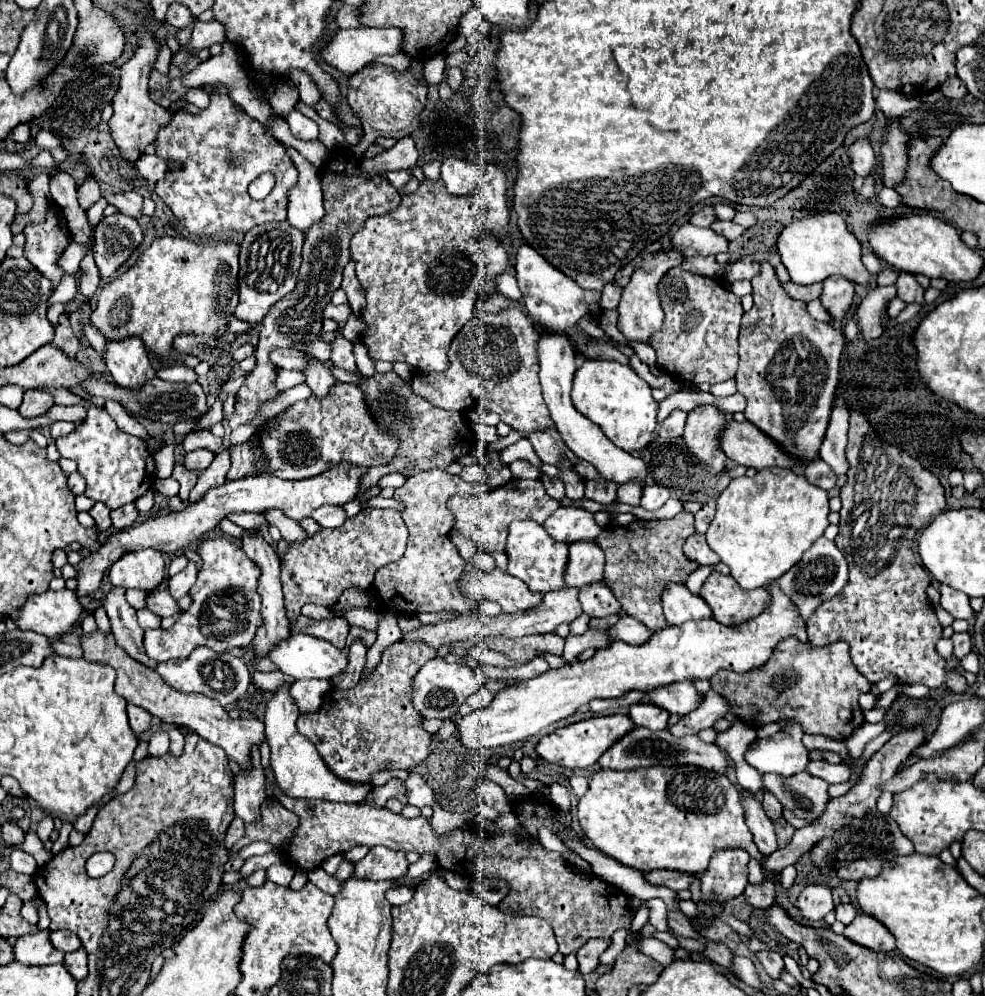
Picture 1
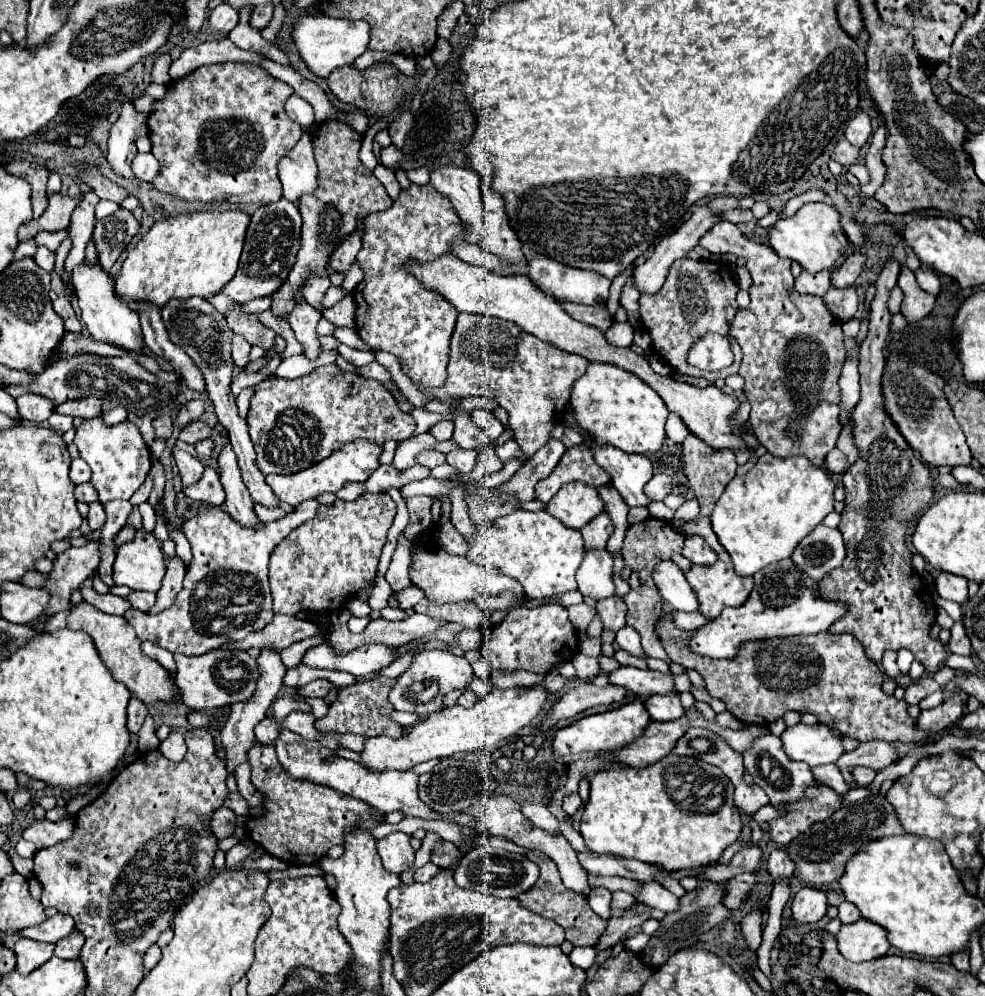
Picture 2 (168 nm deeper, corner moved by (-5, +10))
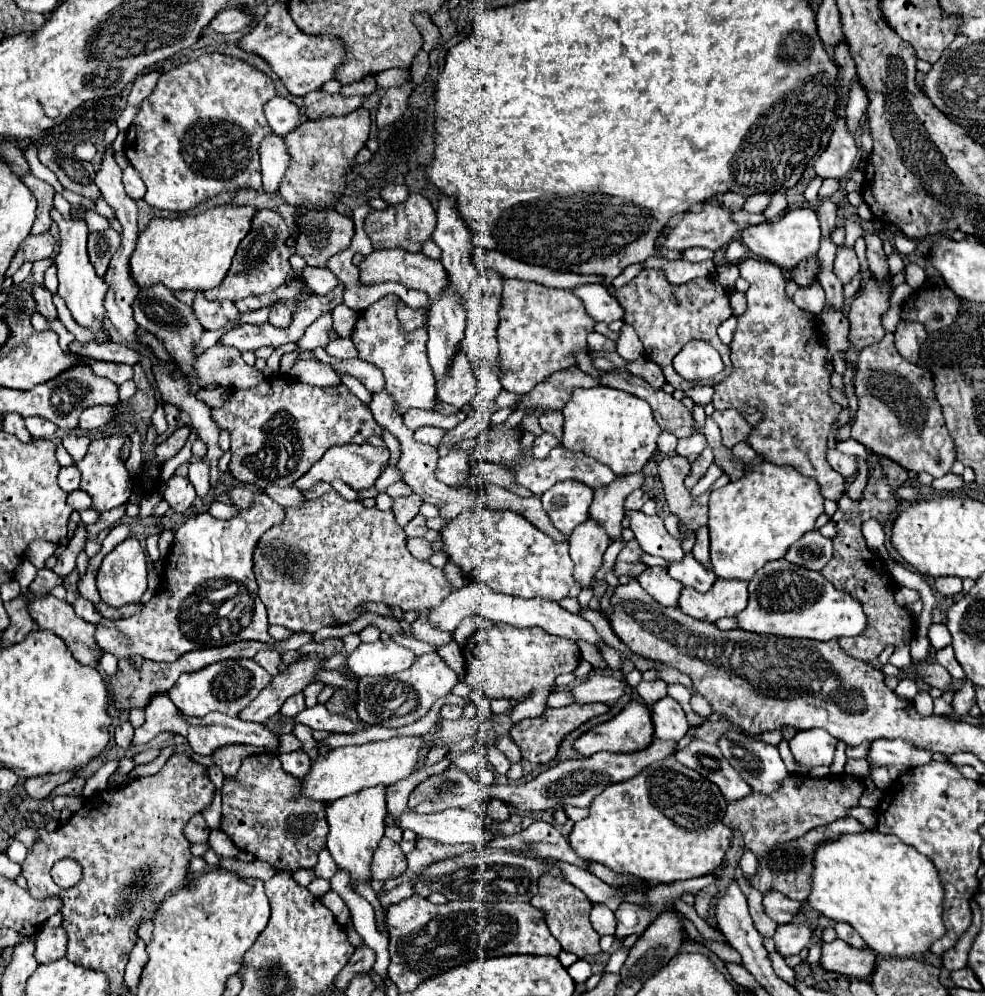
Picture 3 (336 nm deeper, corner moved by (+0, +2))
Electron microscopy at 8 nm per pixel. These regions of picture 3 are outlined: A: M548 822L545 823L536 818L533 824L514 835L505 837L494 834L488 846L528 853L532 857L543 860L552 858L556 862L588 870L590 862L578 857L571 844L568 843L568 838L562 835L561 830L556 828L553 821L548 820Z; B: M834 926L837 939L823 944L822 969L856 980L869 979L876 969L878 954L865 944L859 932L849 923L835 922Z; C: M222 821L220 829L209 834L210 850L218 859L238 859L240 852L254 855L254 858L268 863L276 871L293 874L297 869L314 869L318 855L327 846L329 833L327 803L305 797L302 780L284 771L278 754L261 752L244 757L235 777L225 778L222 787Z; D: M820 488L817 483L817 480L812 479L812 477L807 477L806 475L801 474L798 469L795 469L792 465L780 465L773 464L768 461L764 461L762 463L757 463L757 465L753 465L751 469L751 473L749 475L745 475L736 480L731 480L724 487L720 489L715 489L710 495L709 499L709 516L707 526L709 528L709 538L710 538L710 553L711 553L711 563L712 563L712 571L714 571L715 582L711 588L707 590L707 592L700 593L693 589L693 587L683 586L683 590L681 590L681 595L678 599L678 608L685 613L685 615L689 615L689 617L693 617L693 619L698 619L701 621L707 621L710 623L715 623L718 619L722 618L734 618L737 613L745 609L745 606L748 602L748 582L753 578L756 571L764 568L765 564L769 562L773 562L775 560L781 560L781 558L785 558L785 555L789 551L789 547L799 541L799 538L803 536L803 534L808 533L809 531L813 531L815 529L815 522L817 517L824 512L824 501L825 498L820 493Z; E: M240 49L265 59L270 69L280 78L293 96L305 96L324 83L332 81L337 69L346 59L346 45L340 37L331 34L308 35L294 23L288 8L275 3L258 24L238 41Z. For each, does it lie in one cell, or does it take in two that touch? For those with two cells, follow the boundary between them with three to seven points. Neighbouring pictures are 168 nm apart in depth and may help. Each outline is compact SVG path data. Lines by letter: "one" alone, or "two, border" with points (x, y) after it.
A: one
B: two, border (837, 938), (841, 938), (854, 946), (865, 946)
C: two, border (220, 828), (231, 839), (240, 851)
D: two, border (717, 577), (721, 576), (725, 579), (739, 579), (747, 582)
E: one

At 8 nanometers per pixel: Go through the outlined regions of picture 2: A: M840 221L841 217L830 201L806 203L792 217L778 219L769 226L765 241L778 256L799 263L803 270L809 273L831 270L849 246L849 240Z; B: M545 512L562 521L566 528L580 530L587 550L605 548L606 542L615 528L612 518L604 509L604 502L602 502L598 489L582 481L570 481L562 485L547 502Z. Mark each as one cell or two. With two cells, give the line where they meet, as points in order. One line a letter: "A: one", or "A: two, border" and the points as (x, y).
A: one
B: two, border (604, 509), (591, 520), (579, 529)

